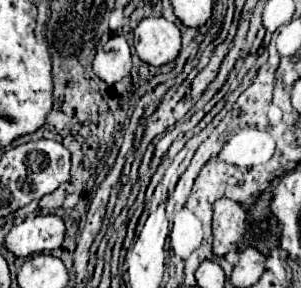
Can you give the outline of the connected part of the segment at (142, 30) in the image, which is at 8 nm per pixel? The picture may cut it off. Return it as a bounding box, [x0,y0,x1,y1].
[133,16,181,66]

